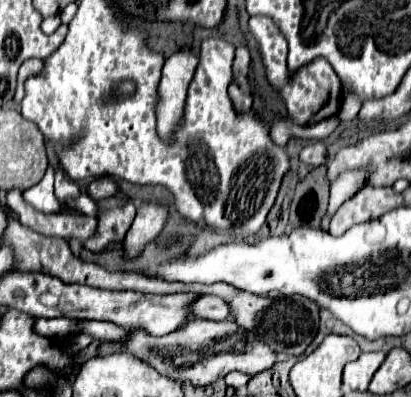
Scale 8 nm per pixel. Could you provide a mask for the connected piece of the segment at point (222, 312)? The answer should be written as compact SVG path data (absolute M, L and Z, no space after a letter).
M197 296L193 304L189 304L189 316L191 318L205 318L205 320L223 320L229 316L229 306L217 298L217 296Z

